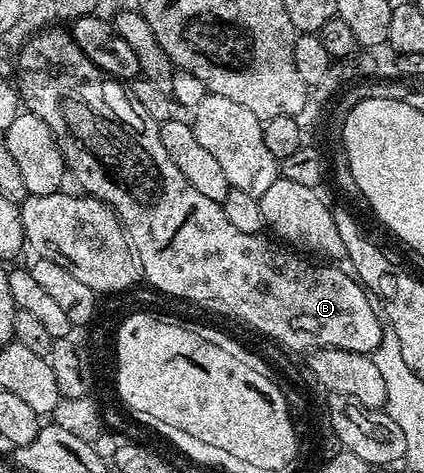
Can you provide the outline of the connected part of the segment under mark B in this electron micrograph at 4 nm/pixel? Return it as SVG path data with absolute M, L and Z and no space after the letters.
M52 25L32 35L23 44L18 52L18 55L20 54L19 63L17 59L19 97L22 106L26 110L33 112L37 117L41 117L45 121L45 125L49 125L49 129L61 149L63 160L67 162L70 178L75 178L83 186L80 188L86 194L109 204L114 209L115 216L123 222L123 228L127 230L127 240L131 242L131 250L135 252L135 258L139 261L139 270L142 278L144 280L148 279L163 295L172 295L175 299L188 299L189 302L196 303L197 306L204 307L207 311L216 311L219 315L228 315L231 319L240 319L245 326L252 327L255 331L260 331L260 336L266 337L268 340L274 340L275 343L291 353L295 353L295 351L307 353L320 347L336 347L337 349L345 349L362 355L371 355L372 352L375 352L378 349L379 342L382 340L385 323L377 310L376 304L373 302L372 296L368 294L363 284L358 279L347 277L341 273L341 269L336 265L324 265L322 262L312 261L274 238L271 238L272 240L266 239L266 234L241 233L241 229L236 229L229 222L229 217L225 217L222 203L209 201L209 197L204 197L198 189L193 189L189 185L189 181L185 181L181 169L177 169L177 165L173 165L173 160L169 158L169 153L165 153L165 145L161 145L159 124L153 119L145 118L135 100L131 98L128 88L120 80L104 75L102 69L97 65L93 65L93 61L89 61L87 54L77 46L74 34L70 30L62 31L63 29L62 26Z

